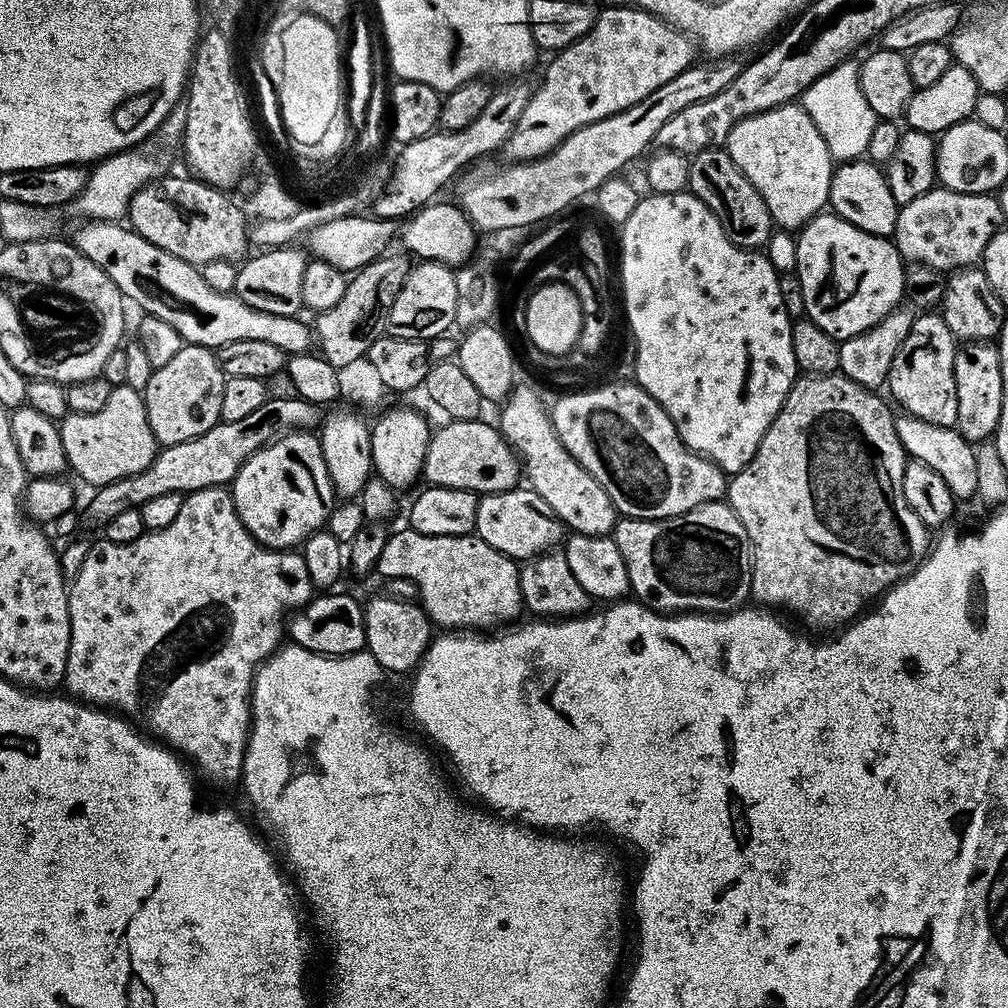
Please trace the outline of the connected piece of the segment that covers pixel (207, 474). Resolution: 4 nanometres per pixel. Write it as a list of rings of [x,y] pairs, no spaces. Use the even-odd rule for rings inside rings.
[[[270,398],[262,406],[258,406],[258,410],[252,411],[247,418],[242,418],[239,422],[221,422],[190,442],[161,447],[150,466],[146,466],[146,470],[133,476],[118,478],[118,482],[99,485],[93,491],[96,493],[93,494],[92,501],[85,506],[84,516],[82,512],[83,527],[85,524],[88,528],[103,529],[104,524],[110,522],[115,515],[122,514],[122,510],[139,509],[152,498],[164,494],[187,494],[203,488],[231,485],[241,466],[265,444],[272,443],[277,436],[282,436],[285,432],[312,430],[317,427],[322,416],[321,409],[310,401],[293,399]]]

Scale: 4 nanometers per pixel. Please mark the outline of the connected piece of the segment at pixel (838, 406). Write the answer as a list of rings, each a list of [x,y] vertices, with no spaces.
[[[839,371],[817,376],[797,375],[796,381],[792,383],[790,394],[786,394],[786,402],[782,406],[782,410],[778,410],[774,422],[770,422],[770,430],[766,430],[754,458],[750,458],[747,466],[727,481],[726,502],[732,507],[734,514],[738,514],[738,522],[742,522],[744,534],[748,538],[748,547],[752,550],[751,599],[757,605],[767,606],[772,610],[785,608],[786,611],[793,612],[798,619],[805,620],[812,628],[836,630],[841,626],[851,624],[873,601],[883,596],[895,584],[905,580],[928,555],[930,528],[921,522],[918,514],[907,505],[906,497],[903,494],[906,453],[904,447],[900,445],[900,439],[896,433],[894,412],[888,409],[889,401],[885,400],[880,397],[880,394],[861,387],[860,384],[846,378]]]

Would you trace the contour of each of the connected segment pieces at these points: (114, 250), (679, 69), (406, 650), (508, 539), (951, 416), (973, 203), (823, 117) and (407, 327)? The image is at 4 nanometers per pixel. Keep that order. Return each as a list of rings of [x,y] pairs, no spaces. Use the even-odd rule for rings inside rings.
[[[90,220],[81,223],[81,228],[73,236],[70,242],[78,251],[90,258],[94,266],[98,266],[108,275],[110,282],[118,286],[120,293],[124,295],[125,301],[137,304],[141,313],[162,318],[169,326],[174,326],[178,334],[184,339],[185,344],[197,344],[203,348],[213,350],[226,346],[226,342],[234,342],[242,338],[254,338],[258,342],[271,342],[278,346],[286,354],[303,353],[313,343],[314,332],[308,328],[296,316],[283,316],[273,312],[263,312],[257,308],[250,308],[241,302],[232,292],[219,292],[210,286],[206,286],[206,280],[202,278],[200,268],[190,262],[184,262],[182,258],[174,258],[166,250],[158,250],[154,242],[146,242],[138,233],[132,231],[131,227],[120,222],[111,220]]]
[[[625,6],[625,8],[608,8],[597,15],[594,26],[582,38],[578,38],[578,42],[574,42],[570,46],[559,49],[555,53],[556,56],[548,64],[548,69],[544,72],[544,81],[529,95],[526,102],[526,110],[522,110],[522,114],[516,123],[516,129],[510,134],[505,141],[502,155],[505,156],[505,161],[508,162],[523,162],[525,160],[536,160],[539,156],[546,155],[547,152],[552,152],[562,143],[570,134],[577,132],[582,126],[590,126],[594,122],[598,122],[602,118],[610,118],[614,114],[618,114],[622,110],[626,110],[630,106],[634,106],[634,102],[642,102],[642,98],[646,98],[646,94],[654,94],[654,90],[658,90],[658,86],[666,86],[666,82],[670,82],[670,78],[678,78],[678,74],[682,74],[688,68],[692,67],[694,57],[692,57],[692,48],[694,52],[694,44],[685,33],[679,28],[673,28],[667,24],[665,20],[660,20],[653,12],[646,12],[643,8],[634,8]]]
[[[379,594],[369,604],[363,605],[366,626],[366,650],[380,664],[385,673],[408,672],[419,665],[434,639],[432,619],[424,613],[419,603]]]
[[[517,486],[509,492],[490,492],[480,496],[475,535],[503,556],[523,562],[555,549],[565,539],[566,529],[537,492],[528,486]]]
[[[920,314],[910,326],[910,334],[906,334],[906,342],[898,346],[898,354],[894,354],[894,362],[890,362],[890,374],[886,385],[892,391],[891,399],[901,404],[903,411],[914,418],[922,418],[922,422],[930,422],[934,426],[956,428],[958,418],[958,386],[954,382],[954,362],[958,341],[953,336],[950,326],[946,326],[943,315]]]
[[[934,186],[926,194],[914,198],[914,202],[899,205],[895,246],[905,261],[924,264],[941,274],[979,265],[990,238],[1002,226],[996,198],[992,194],[951,192],[949,188]]]
[[[852,58],[842,61],[829,75],[818,78],[802,94],[802,107],[810,118],[814,118],[814,126],[818,126],[818,134],[826,138],[826,146],[836,162],[861,159],[867,153],[870,136],[878,121],[874,110],[870,110],[870,102],[866,102],[862,94],[860,64],[854,61]]]
[[[424,260],[417,266],[409,267],[404,285],[394,298],[394,306],[388,309],[387,331],[398,338],[414,338],[429,342],[443,337],[448,327],[456,323],[457,287],[455,271],[445,264],[434,260]]]

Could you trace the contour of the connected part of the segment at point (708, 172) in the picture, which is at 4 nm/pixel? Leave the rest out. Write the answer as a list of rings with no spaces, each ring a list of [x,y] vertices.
[[[723,147],[707,148],[695,153],[689,159],[690,174],[688,175],[687,191],[690,191],[722,222],[722,230],[726,230],[726,238],[740,248],[760,250],[767,245],[774,231],[772,215],[766,210],[766,202],[762,202],[762,194],[754,190],[750,178],[734,166],[734,158]]]

